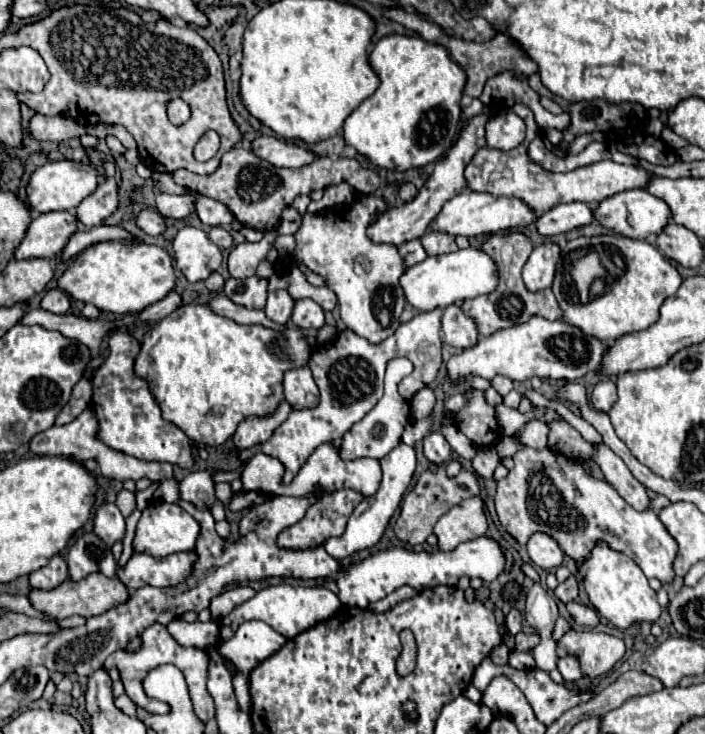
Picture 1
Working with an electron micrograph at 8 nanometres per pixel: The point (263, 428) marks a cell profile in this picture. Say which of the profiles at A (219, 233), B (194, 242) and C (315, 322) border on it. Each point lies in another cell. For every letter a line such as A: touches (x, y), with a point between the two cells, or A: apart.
A: apart
B: apart
C: apart

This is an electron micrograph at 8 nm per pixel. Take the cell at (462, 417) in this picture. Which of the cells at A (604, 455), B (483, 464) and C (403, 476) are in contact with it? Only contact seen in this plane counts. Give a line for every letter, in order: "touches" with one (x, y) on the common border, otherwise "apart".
A: apart
B: touches (485, 445)
C: apart

